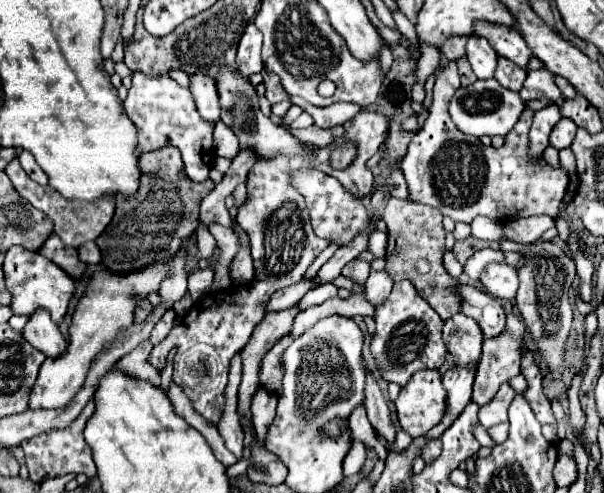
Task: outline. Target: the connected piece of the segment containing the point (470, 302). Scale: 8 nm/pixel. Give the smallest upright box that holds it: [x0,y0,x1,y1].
[456,285,506,337]

